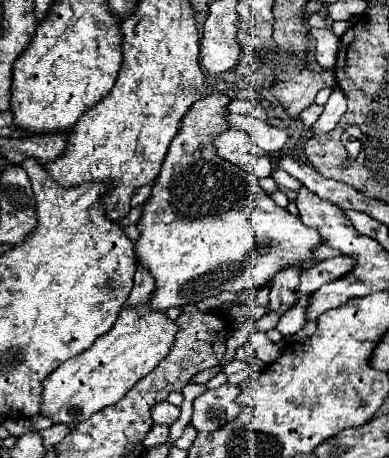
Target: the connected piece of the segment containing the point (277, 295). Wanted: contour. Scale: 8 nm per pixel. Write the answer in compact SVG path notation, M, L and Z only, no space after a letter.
M299 266L283 268L283 272L275 276L269 294L269 310L289 310L295 304L295 292L299 288L299 270Z

